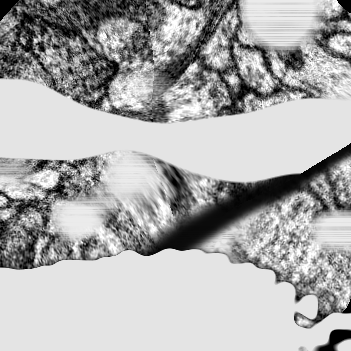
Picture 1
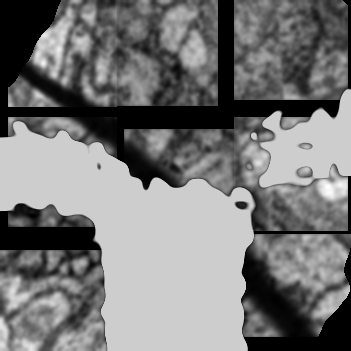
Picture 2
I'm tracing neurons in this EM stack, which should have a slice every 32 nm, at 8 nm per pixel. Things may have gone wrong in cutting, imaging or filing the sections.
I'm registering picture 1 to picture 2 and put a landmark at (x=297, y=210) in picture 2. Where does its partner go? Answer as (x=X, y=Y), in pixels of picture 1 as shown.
(x=218, y=0)

